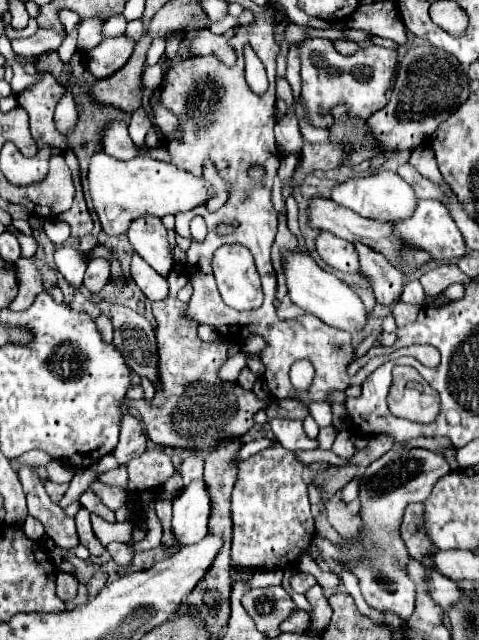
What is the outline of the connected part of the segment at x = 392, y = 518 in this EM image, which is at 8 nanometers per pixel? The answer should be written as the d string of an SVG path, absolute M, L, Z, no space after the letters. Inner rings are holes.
M394 446L384 456L374 460L362 474L360 474L360 520L362 520L362 536L356 538L364 552L348 552L348 546L338 548L330 540L314 536L314 546L318 548L318 558L332 558L342 564L342 568L350 570L358 580L362 594L366 602L380 610L380 612L392 612L400 616L402 620L408 620L414 612L414 594L416 586L412 578L408 576L408 562L410 556L406 552L406 546L400 538L400 522L404 508L410 502L424 502L430 496L430 490L434 488L434 482L450 472L448 462L430 450L424 448L400 448Z

